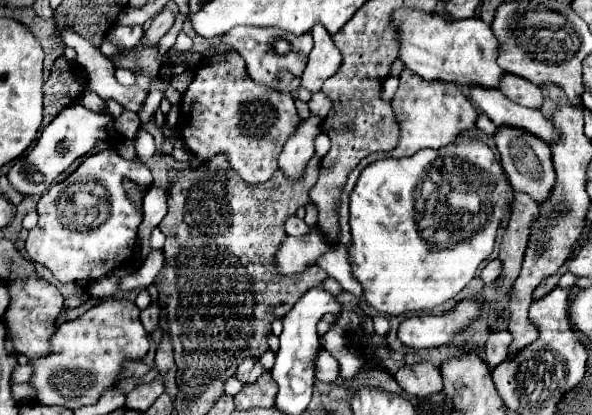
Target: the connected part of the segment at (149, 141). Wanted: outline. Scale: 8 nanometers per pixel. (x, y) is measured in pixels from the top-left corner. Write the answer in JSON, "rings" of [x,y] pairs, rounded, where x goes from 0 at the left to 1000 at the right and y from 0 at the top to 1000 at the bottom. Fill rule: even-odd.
{"rings":[[[231,311],[228,320],[228,335],[225,335],[225,349],[228,349],[228,364],[231,364],[231,378],[238,388],[252,388],[262,369],[265,369],[265,354],[262,354],[262,340],[258,340],[258,325],[245,311]]]}

